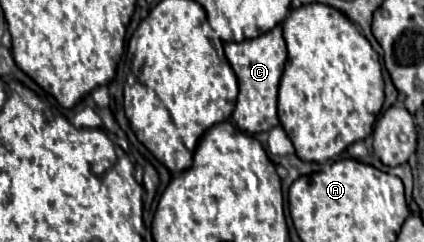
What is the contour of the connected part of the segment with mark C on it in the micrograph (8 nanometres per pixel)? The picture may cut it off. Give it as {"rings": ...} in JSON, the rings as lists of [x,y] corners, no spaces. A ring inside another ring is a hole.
{"rings":[[[274,26],[266,34],[244,40],[244,42],[226,42],[224,44],[226,58],[232,66],[232,70],[238,76],[240,94],[236,100],[236,108],[232,118],[236,120],[238,128],[248,134],[268,132],[270,128],[278,126],[278,114],[276,114],[276,102],[278,102],[278,84],[282,78],[284,62],[286,62],[286,42],[282,38],[282,26]]]}

